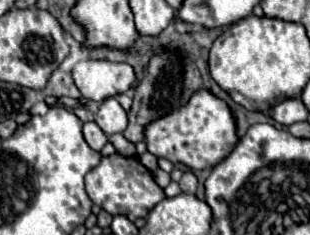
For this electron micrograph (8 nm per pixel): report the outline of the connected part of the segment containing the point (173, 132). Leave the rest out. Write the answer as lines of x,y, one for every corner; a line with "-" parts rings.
207,89
195,91
187,105
181,105
171,113
151,121
151,125
147,125
147,129
143,131
149,153
153,153
155,157
165,157
173,165
185,165
191,171
211,169
219,165
233,153
239,141
237,121
231,107

